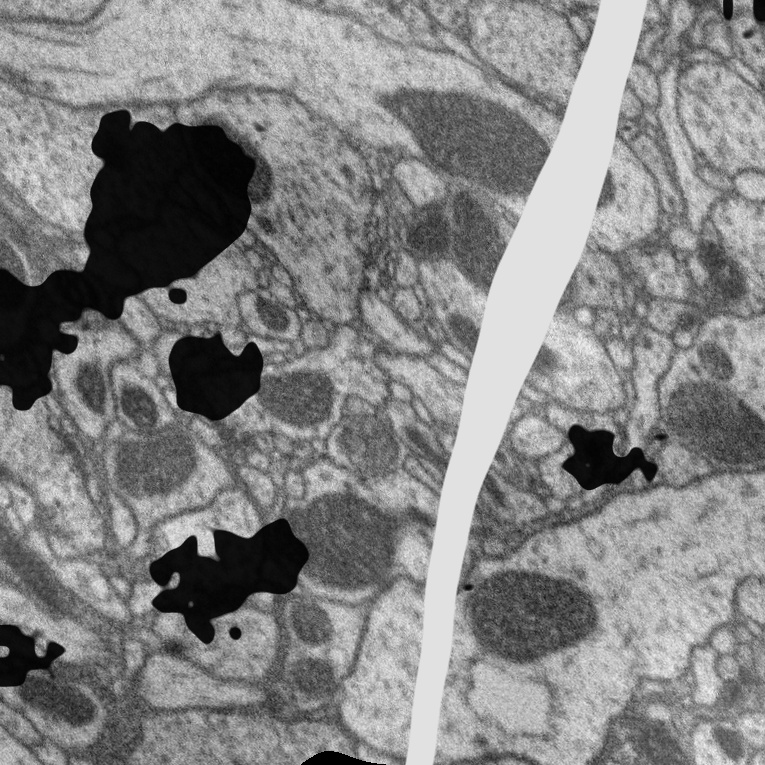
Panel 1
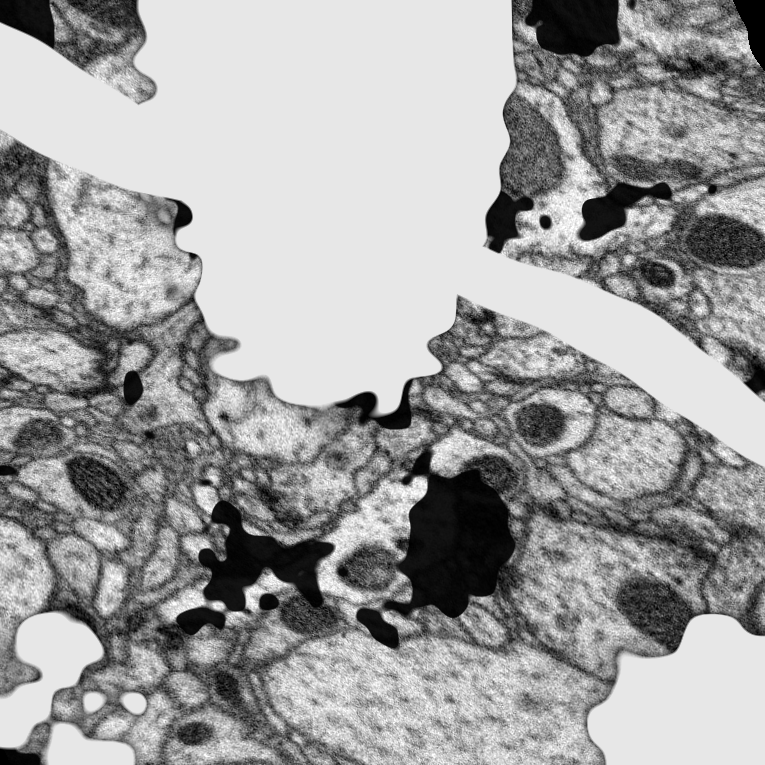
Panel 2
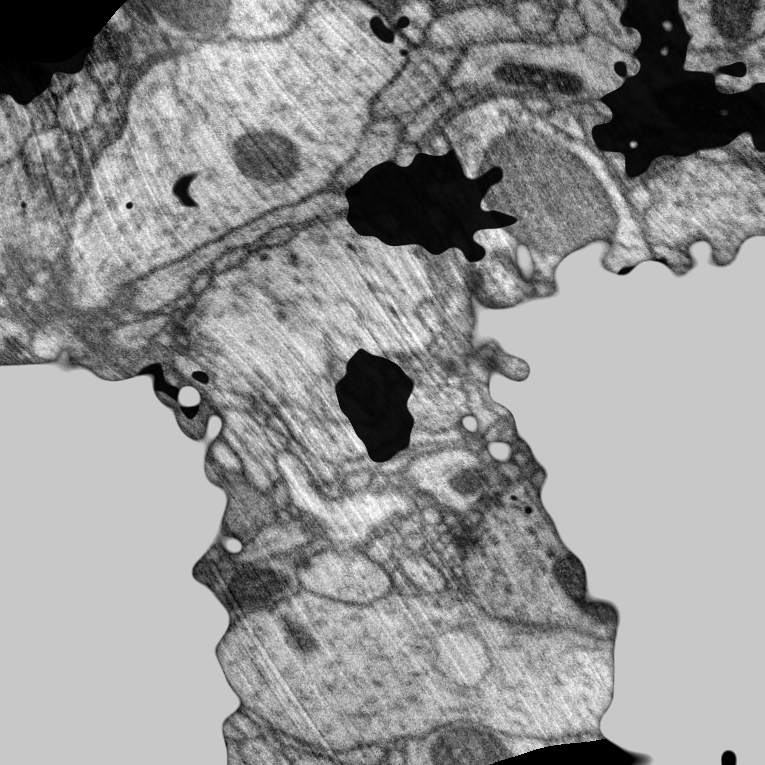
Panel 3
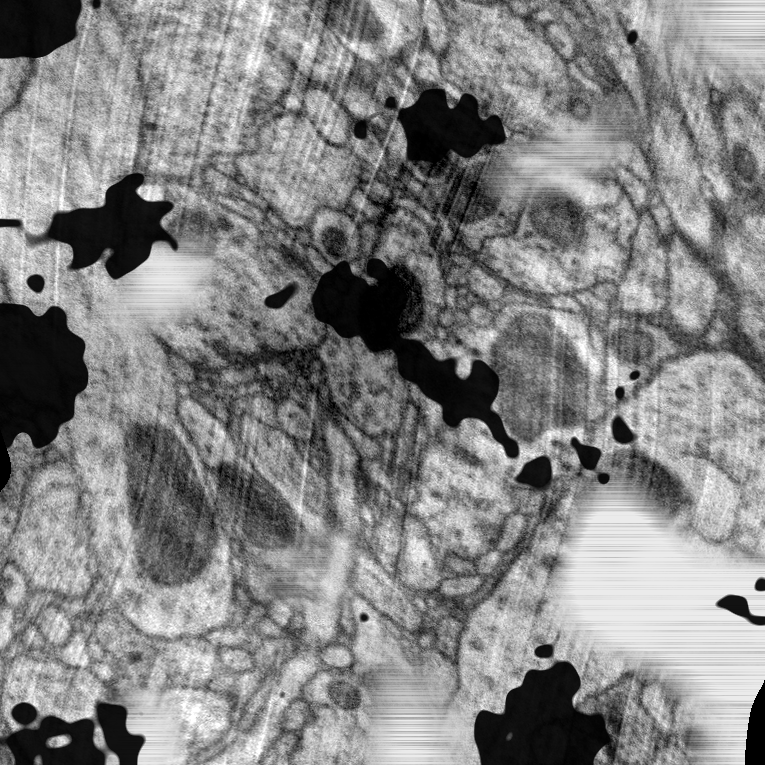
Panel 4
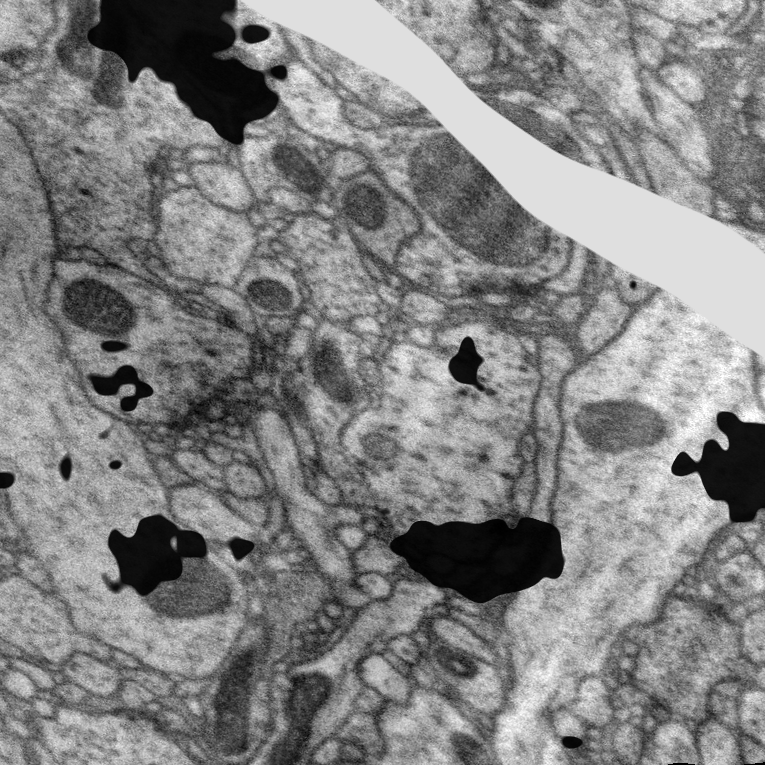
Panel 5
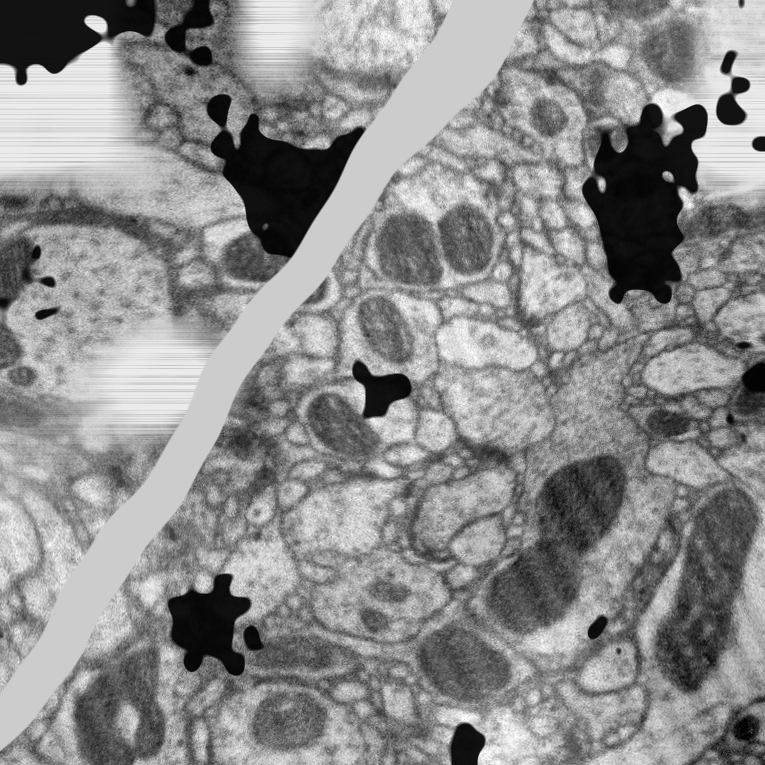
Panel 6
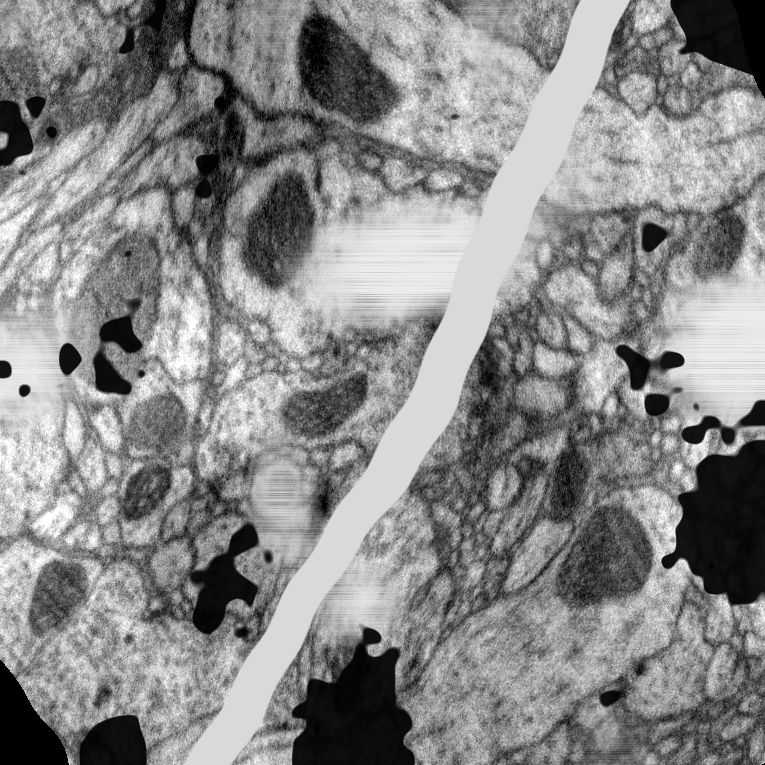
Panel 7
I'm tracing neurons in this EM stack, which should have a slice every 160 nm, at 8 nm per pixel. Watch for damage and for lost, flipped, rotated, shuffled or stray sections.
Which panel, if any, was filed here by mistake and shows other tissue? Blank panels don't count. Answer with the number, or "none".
6

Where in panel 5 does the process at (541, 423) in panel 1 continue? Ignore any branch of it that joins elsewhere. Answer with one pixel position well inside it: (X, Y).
(310, 701)

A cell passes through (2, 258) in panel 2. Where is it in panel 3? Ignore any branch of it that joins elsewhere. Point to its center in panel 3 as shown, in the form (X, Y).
(77, 107)

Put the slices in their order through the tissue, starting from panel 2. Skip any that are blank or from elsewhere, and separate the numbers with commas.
2, 3, 5, 7, 4, 1

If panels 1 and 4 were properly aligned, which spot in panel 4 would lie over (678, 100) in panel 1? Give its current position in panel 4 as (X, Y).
(55, 672)

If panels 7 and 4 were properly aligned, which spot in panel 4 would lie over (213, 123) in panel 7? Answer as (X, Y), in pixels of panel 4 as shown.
(638, 336)

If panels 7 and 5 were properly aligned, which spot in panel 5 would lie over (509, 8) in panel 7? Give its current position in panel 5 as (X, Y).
(705, 616)

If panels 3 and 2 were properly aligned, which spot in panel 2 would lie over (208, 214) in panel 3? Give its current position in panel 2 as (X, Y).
(194, 274)

